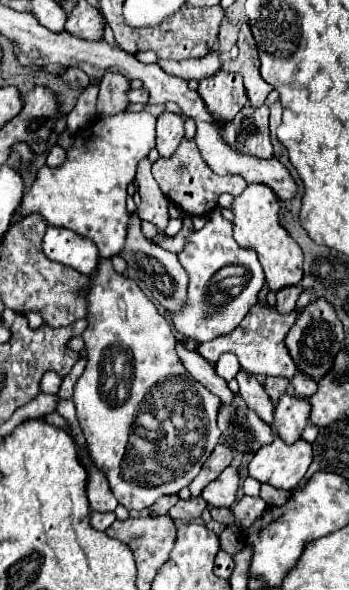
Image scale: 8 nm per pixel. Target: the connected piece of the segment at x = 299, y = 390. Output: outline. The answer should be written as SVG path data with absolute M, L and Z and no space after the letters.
M297 371L297 375L291 379L289 387L287 387L287 393L289 395L297 395L297 397L303 397L303 395L313 395L317 389L317 381L307 375L303 375L301 371Z

